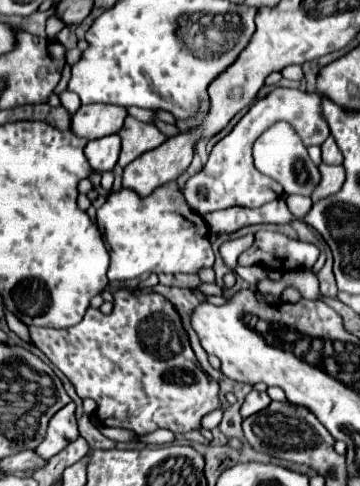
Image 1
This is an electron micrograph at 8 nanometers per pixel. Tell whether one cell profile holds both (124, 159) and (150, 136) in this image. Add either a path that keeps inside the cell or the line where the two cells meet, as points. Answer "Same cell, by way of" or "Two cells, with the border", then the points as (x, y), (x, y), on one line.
Same cell, by way of (137, 148)

